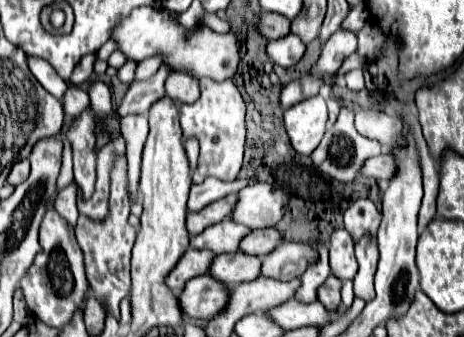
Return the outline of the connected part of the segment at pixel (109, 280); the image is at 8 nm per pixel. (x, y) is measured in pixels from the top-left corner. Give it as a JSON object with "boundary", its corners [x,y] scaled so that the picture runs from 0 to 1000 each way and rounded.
{"boundary":[[[254,460],[246,472],[246,496],[237,513],[237,596],[233,638],[224,656],[198,656],[185,638],[168,644],[164,662],[164,709],[181,745],[185,822],[211,893],[228,893],[237,923],[259,941],[259,893],[280,869],[280,745],[289,733],[293,680],[276,668],[280,638],[280,591],[276,591],[276,484],[272,460]]]}

